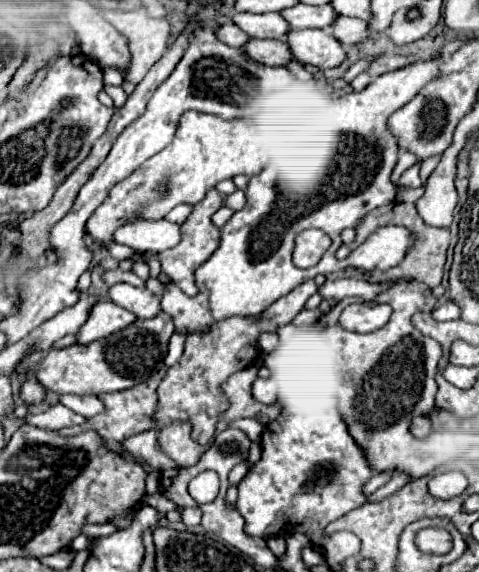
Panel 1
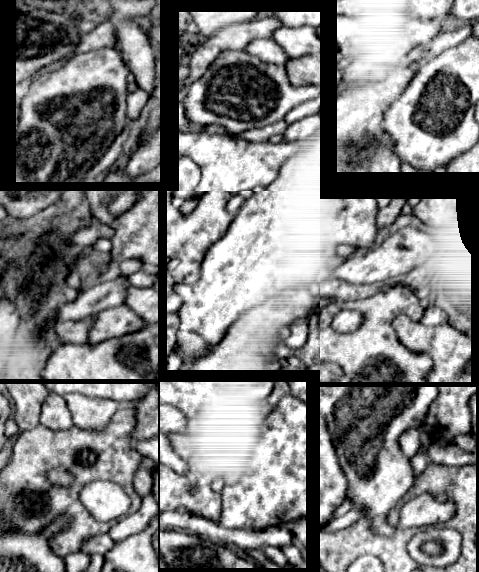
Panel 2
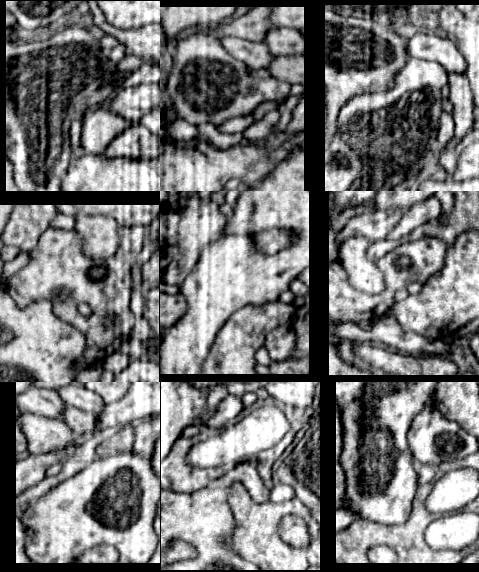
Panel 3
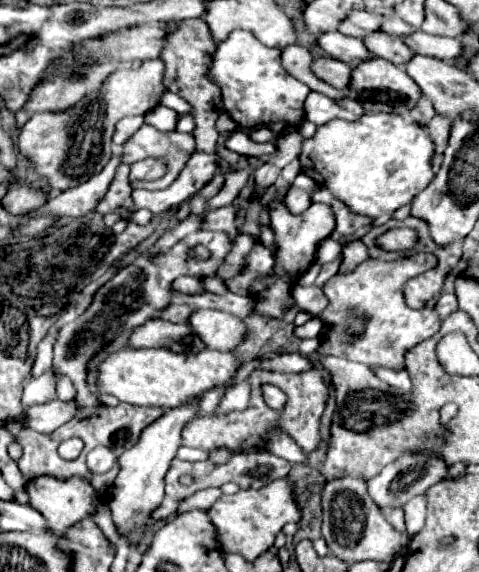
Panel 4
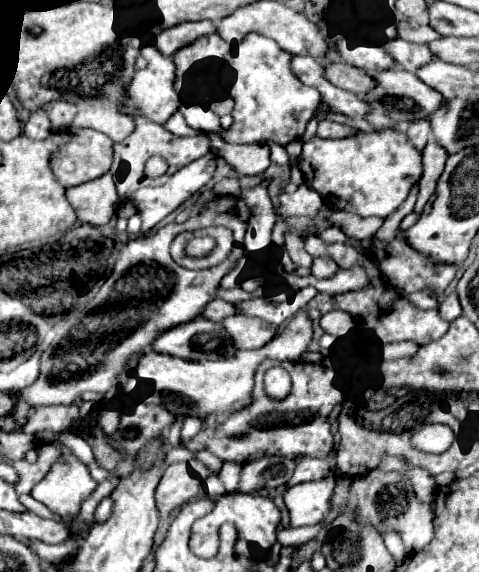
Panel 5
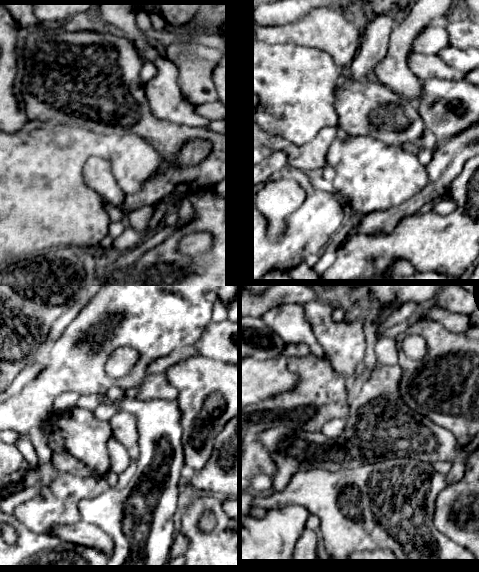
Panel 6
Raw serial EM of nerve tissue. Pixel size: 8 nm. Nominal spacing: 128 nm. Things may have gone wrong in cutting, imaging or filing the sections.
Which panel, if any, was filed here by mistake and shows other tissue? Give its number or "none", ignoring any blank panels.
none

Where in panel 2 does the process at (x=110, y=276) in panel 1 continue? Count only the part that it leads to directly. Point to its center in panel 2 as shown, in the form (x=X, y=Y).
(x=142, y=279)

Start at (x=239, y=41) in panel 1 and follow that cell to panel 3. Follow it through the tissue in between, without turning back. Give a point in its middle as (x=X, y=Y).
(x=256, y=56)

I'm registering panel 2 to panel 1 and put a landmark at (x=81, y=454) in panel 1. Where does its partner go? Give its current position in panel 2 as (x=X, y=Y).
(x=79, y=456)

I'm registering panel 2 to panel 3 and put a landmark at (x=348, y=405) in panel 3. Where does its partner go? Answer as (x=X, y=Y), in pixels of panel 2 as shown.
(x=328, y=420)

